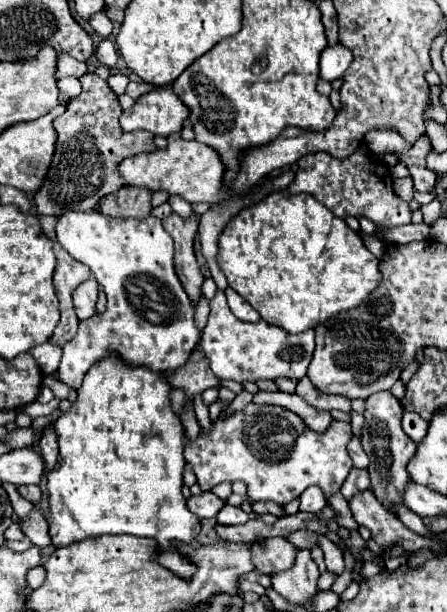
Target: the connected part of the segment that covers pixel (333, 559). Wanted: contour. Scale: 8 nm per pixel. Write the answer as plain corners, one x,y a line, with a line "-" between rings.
319,537
317,539
317,545
323,549
325,553
325,565
327,565
327,571
333,573
333,575
341,575
343,569
345,569
345,563
343,563
343,553
339,551
337,545
333,545
333,541
329,537

